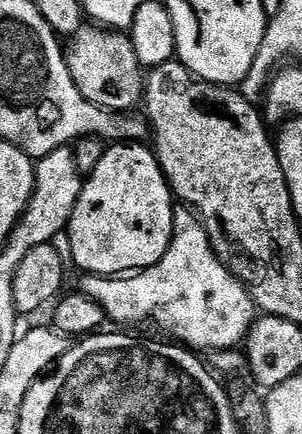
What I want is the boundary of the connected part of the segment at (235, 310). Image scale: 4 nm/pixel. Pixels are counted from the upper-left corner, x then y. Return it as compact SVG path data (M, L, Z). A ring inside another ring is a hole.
M191 209L176 210L175 232L169 249L165 257L161 257L161 261L157 261L152 267L146 267L144 271L136 271L126 277L87 275L84 280L82 294L97 301L97 305L101 305L112 324L143 323L146 319L152 319L161 330L172 335L170 338L176 344L196 353L214 353L238 348L246 340L251 324L257 318L257 308L247 288L215 254L211 247L211 238L207 236L207 228L203 226L198 214Z

